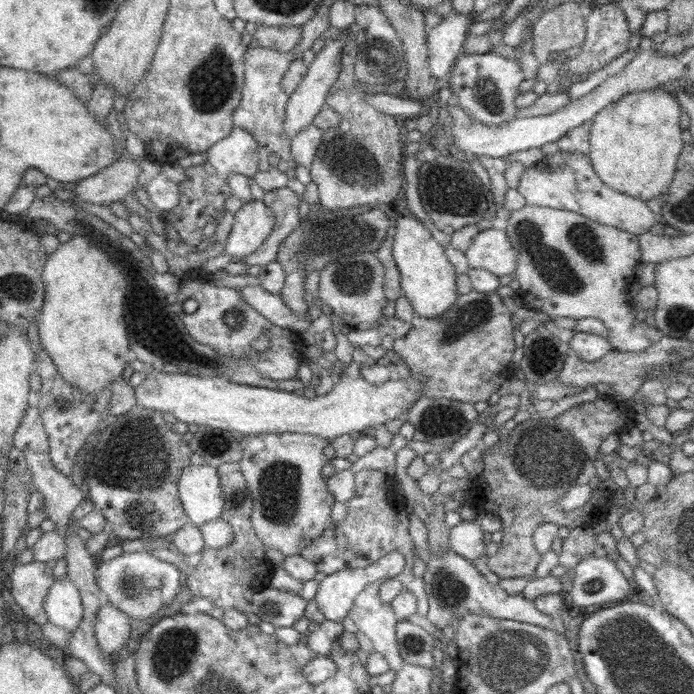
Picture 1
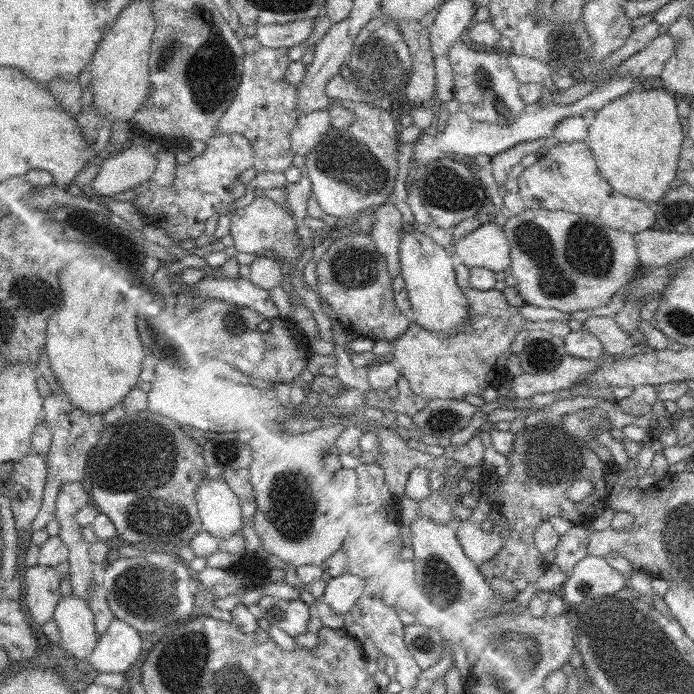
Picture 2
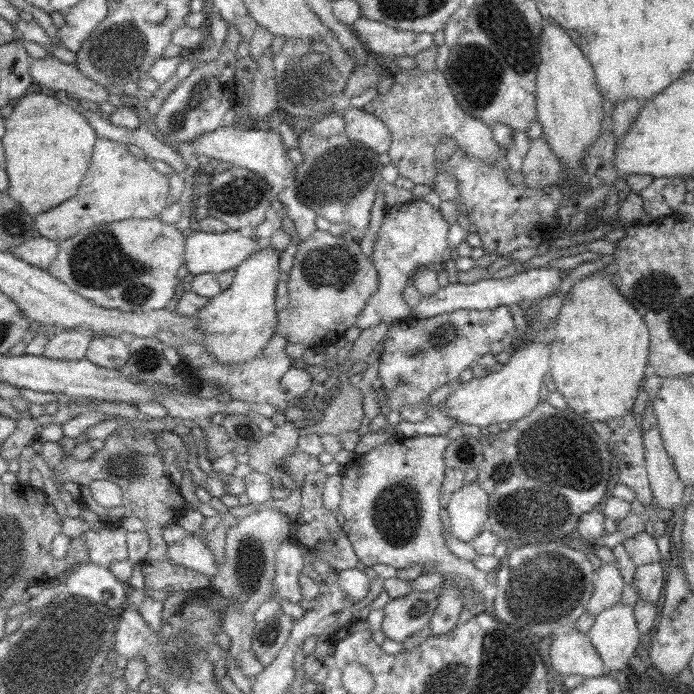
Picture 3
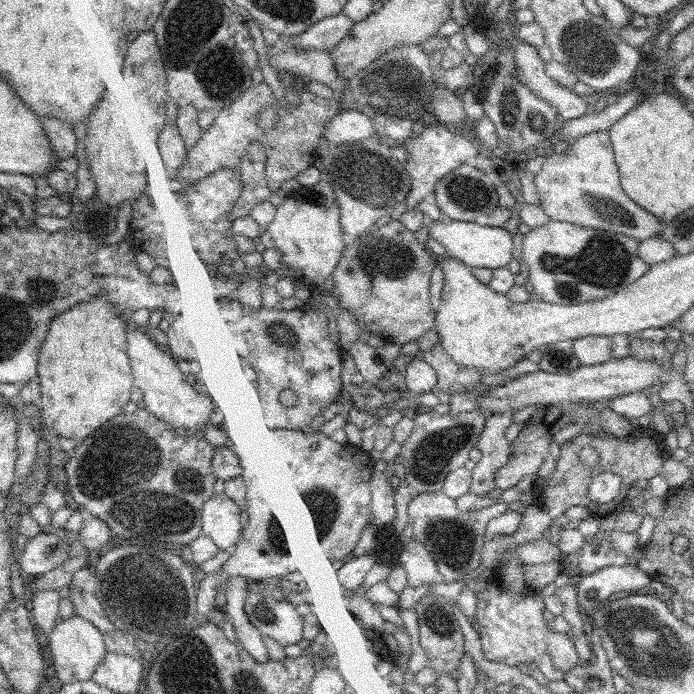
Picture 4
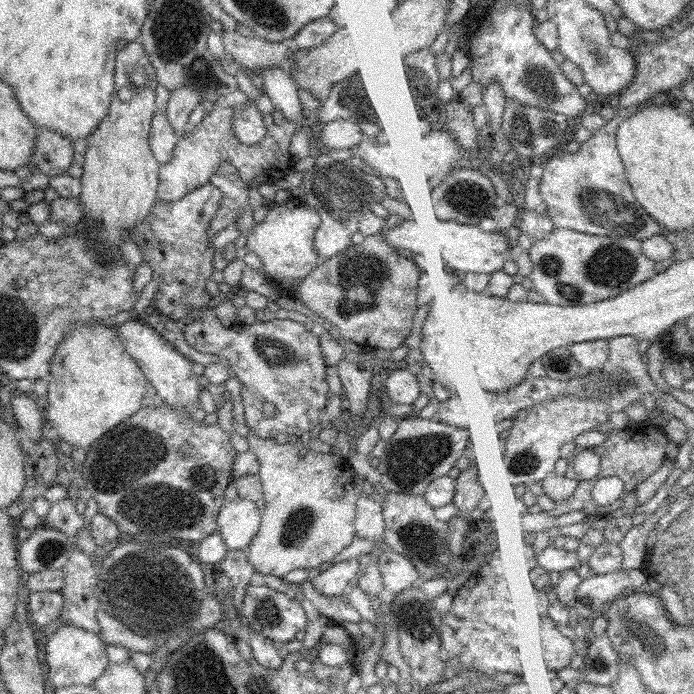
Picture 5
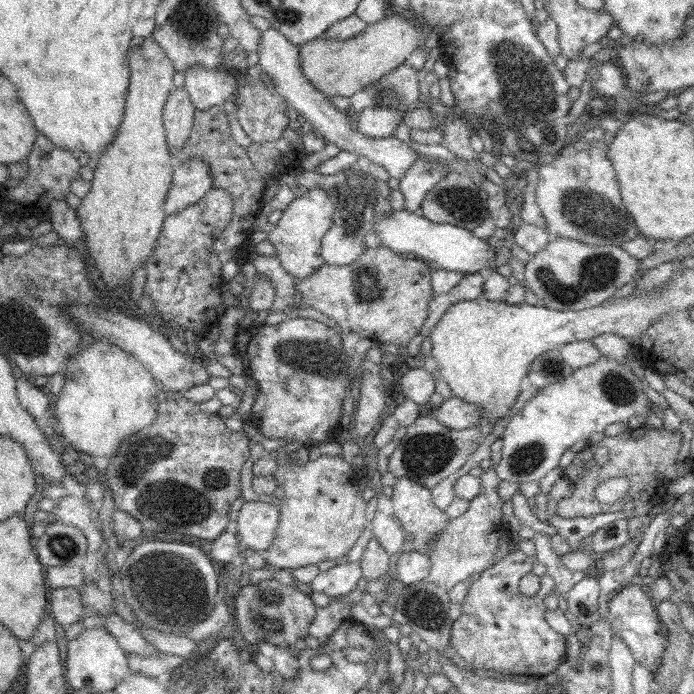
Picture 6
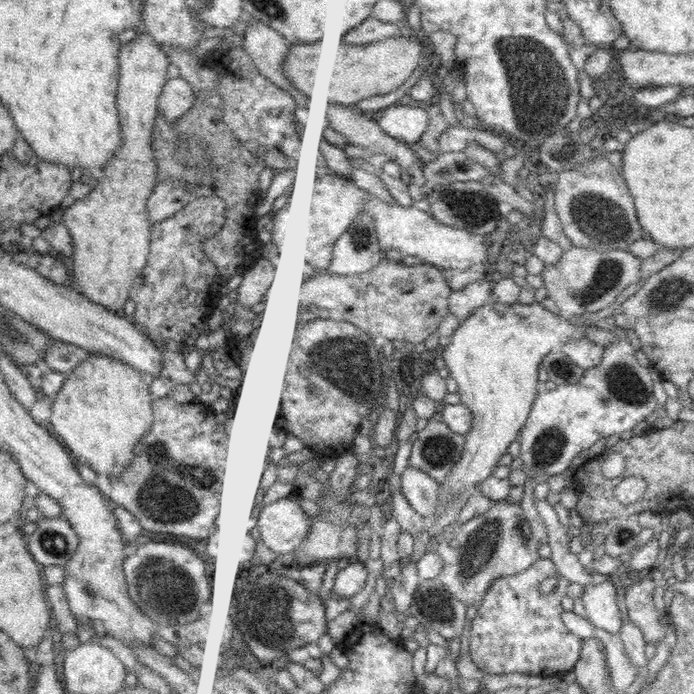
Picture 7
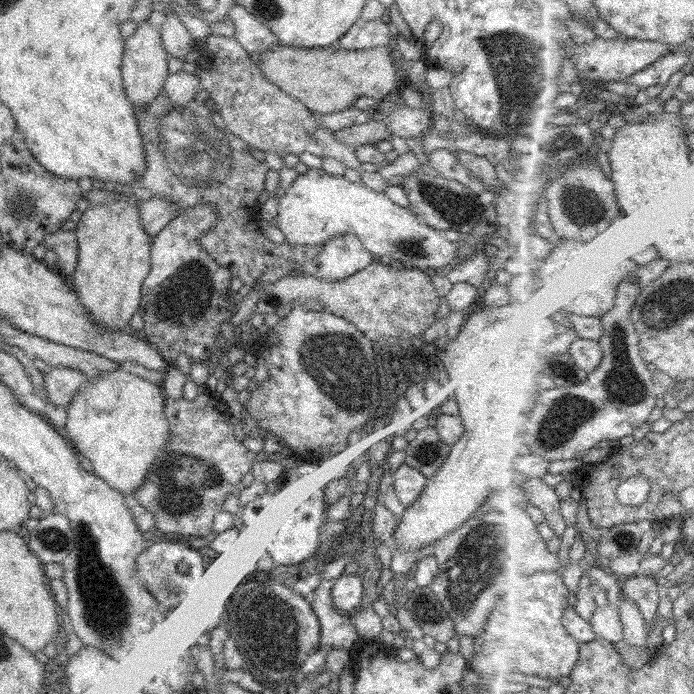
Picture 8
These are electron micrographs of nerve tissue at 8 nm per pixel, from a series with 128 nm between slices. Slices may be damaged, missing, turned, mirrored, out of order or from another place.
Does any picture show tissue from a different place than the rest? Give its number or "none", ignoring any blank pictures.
none

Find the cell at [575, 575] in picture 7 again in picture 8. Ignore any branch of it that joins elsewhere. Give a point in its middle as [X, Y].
[543, 497]

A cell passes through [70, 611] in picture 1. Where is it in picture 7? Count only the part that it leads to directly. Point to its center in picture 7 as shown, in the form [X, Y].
[91, 669]

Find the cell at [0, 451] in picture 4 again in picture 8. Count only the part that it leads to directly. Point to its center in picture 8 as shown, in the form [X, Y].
[1, 505]

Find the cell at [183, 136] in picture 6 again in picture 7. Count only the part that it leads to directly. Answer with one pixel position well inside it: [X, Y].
[177, 97]

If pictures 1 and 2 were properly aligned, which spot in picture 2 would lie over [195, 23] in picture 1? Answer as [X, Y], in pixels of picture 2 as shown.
[191, 19]

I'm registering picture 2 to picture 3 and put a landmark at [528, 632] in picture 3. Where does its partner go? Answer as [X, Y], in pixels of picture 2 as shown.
[169, 636]

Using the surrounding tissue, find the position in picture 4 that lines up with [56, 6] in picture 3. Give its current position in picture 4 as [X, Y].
[645, 3]

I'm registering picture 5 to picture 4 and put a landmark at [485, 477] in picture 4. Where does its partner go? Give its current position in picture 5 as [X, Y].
[462, 486]

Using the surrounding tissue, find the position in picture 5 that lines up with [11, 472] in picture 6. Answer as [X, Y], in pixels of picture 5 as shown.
[0, 475]

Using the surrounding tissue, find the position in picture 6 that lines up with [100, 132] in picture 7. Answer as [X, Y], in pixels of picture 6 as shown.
[113, 134]

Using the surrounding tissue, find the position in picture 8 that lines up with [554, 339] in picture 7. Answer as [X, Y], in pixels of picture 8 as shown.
[551, 339]

